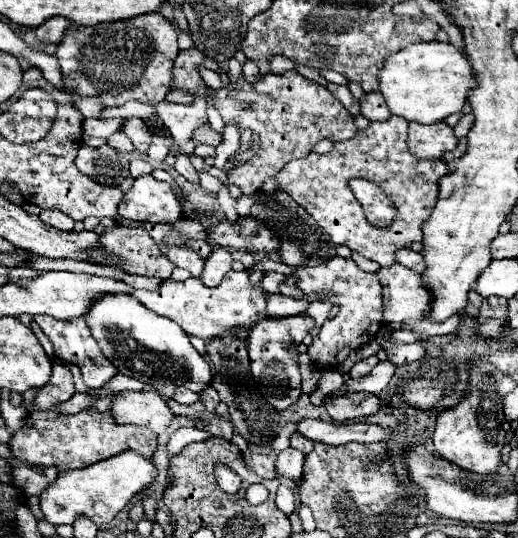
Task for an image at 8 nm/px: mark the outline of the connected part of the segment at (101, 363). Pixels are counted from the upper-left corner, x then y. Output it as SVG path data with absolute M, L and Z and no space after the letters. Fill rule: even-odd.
M37 316L35 322L47 334L47 338L51 340L51 344L55 348L55 354L61 358L63 364L73 362L73 364L81 366L83 380L89 386L90 392L94 391L95 388L101 388L103 384L107 384L117 374L117 368L113 366L113 362L109 362L109 358L105 358L105 354L101 354L101 348L97 346L97 340L93 338L93 334L91 334L91 330L89 330L89 326L83 318L57 320L57 318L51 318L51 316Z

